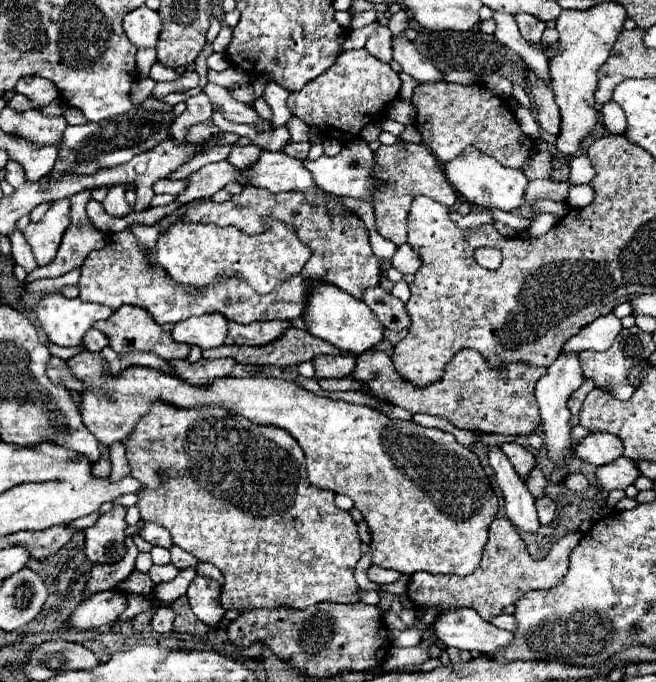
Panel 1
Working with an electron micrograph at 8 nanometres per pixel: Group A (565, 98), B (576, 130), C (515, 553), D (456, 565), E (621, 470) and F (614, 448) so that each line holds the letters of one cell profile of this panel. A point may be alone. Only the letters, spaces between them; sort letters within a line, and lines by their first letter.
A B
C
D
E
F

